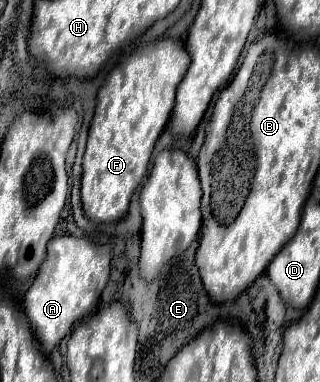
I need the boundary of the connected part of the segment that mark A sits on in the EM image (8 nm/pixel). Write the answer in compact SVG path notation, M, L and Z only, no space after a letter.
M56 236L48 242L48 256L42 262L32 286L24 296L24 310L28 322L42 344L46 354L72 330L72 326L90 316L100 300L100 294L108 282L112 260L112 246L90 242L88 238Z

